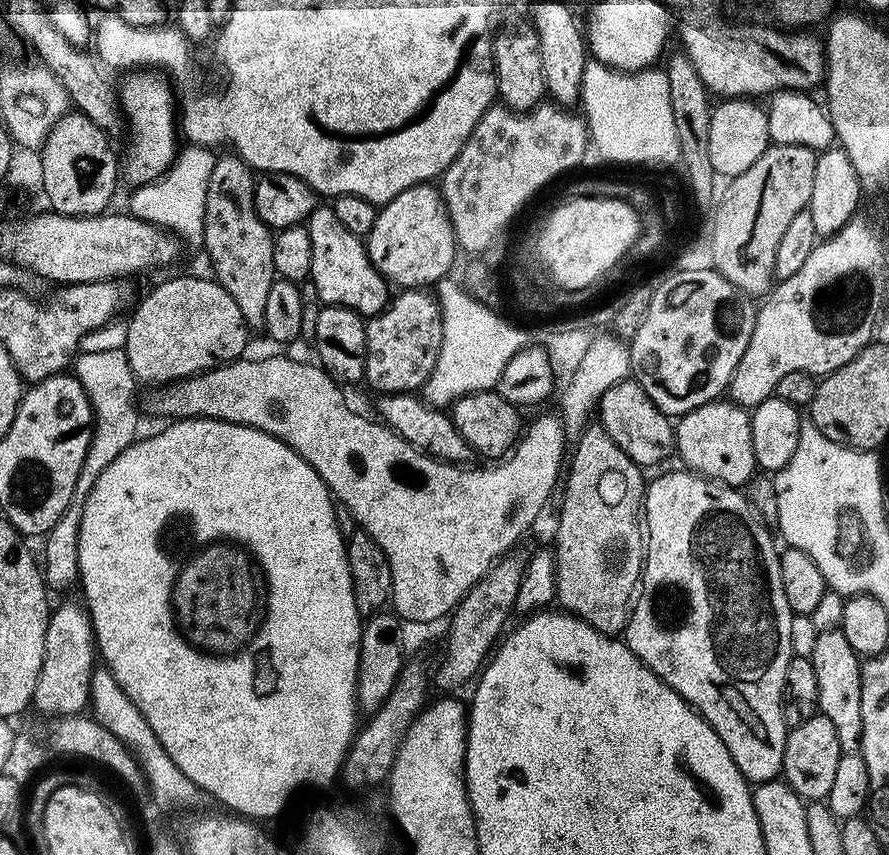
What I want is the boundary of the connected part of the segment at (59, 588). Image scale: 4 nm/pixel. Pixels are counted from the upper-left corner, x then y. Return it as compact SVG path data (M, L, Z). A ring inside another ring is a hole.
M123 347L106 348L104 350L81 351L73 361L72 372L77 380L82 382L86 390L87 397L90 398L93 413L93 430L91 436L90 450L87 451L86 460L83 462L82 470L79 471L78 480L75 483L75 497L71 505L66 510L66 514L51 528L44 538L44 560L42 556L42 571L45 577L45 585L53 592L64 592L79 581L79 572L77 570L77 552L78 552L78 530L80 529L81 510L84 500L97 481L98 475L122 452L122 450L135 443L138 433L138 414L132 402L134 388L138 386L138 381L130 367L129 358L124 352Z

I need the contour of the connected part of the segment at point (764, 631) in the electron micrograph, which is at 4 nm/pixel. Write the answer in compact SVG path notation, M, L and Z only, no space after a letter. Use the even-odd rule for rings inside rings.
M679 470L680 472L668 472L665 476L660 476L656 481L647 485L644 502L642 505L642 520L646 525L646 551L644 554L644 570L640 573L640 586L638 595L635 597L632 605L632 614L628 617L628 626L624 629L622 636L626 641L628 648L650 669L659 680L665 680L672 689L677 692L687 704L692 705L697 712L700 713L705 722L712 727L714 734L718 734L718 738L722 738L722 746L726 746L726 750L730 750L730 758L734 758L734 762L738 766L738 770L742 770L744 777L748 779L749 784L755 786L757 784L765 784L767 780L775 780L784 771L784 747L786 746L786 738L788 737L789 727L784 722L784 693L786 691L784 683L786 682L786 666L793 658L791 648L791 620L794 613L790 610L790 606L786 602L786 590L782 590L782 570L780 569L780 552L776 544L772 541L769 525L765 524L756 511L748 505L748 497L743 491L735 488L729 488L726 484L719 484L716 480L707 480L704 476L698 476L694 472L687 470Z

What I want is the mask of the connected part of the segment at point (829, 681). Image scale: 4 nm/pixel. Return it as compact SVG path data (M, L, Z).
M832 626L820 630L817 634L817 641L814 642L813 654L810 657L814 666L814 675L818 678L818 702L816 703L819 715L830 718L834 730L838 734L841 753L859 752L860 739L862 738L862 678L860 677L861 657L846 642L846 634L840 632L839 627Z

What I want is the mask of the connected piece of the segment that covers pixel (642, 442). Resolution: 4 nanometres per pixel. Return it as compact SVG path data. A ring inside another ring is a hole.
M627 378L610 386L600 396L596 414L604 433L636 464L660 464L668 455L676 452L676 430L673 421L662 410L658 410L658 406L654 406L654 402L650 401L634 378Z

